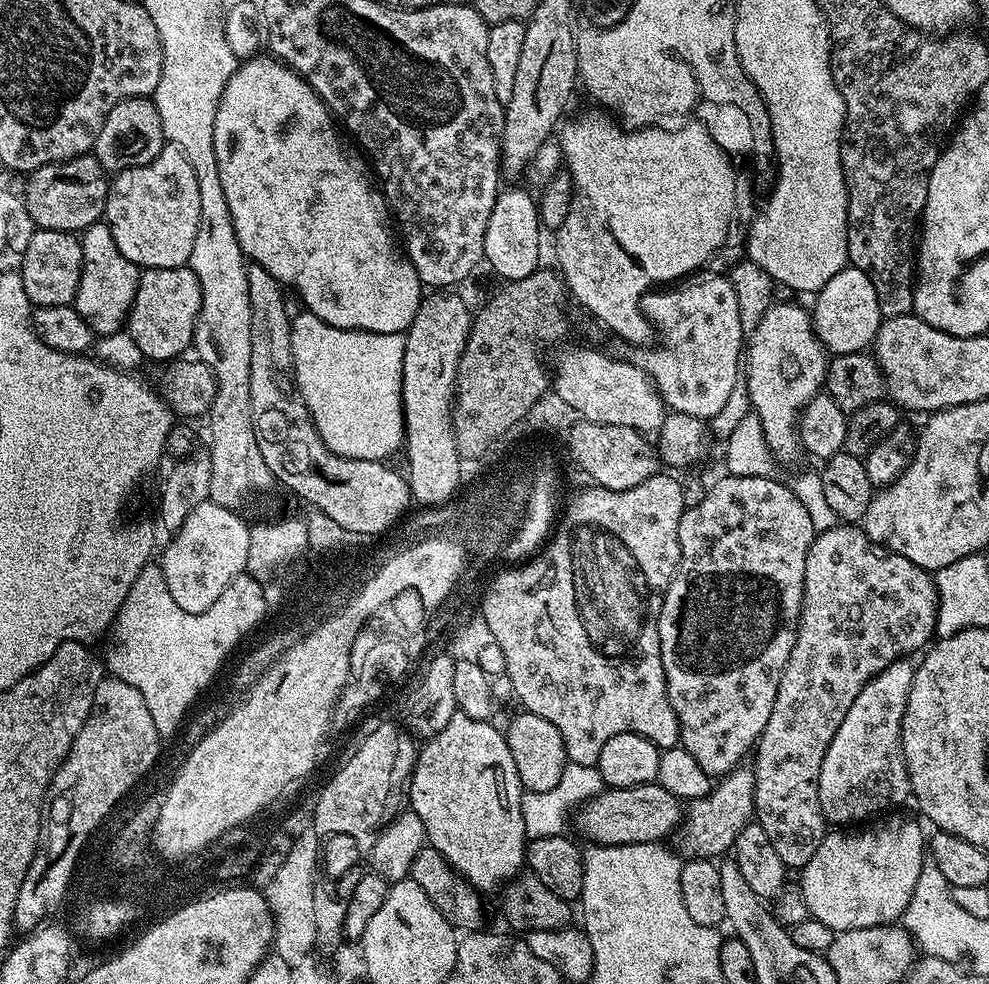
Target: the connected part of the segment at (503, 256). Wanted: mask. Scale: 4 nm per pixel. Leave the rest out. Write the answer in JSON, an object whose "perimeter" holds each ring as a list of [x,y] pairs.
{"perimeter":[[[505,187],[490,210],[490,222],[486,224],[486,242],[484,243],[484,260],[498,275],[507,282],[526,278],[541,267],[540,260],[540,209],[535,195],[524,188]]]}

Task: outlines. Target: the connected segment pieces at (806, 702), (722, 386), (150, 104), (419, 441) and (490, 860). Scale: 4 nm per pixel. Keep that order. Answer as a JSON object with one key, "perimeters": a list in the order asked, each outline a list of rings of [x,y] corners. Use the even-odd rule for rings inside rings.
{"perimeters":[[[[838,522],[830,530],[817,532],[816,537],[812,539],[812,545],[806,554],[804,605],[800,615],[800,629],[796,635],[794,650],[790,650],[790,658],[786,662],[786,670],[780,679],[778,694],[774,698],[774,710],[770,710],[770,722],[766,722],[766,730],[762,730],[760,739],[756,742],[754,749],[756,764],[753,763],[751,765],[752,773],[756,779],[756,789],[754,790],[756,811],[754,816],[762,826],[762,830],[766,830],[774,850],[778,850],[778,858],[782,858],[785,869],[792,870],[793,868],[793,870],[799,870],[804,868],[806,862],[810,862],[810,858],[814,858],[814,850],[818,850],[818,846],[824,837],[826,821],[823,816],[822,806],[819,805],[819,771],[822,770],[823,758],[826,756],[831,739],[834,738],[834,734],[838,733],[838,728],[842,724],[842,720],[846,718],[851,703],[854,702],[858,694],[862,693],[862,688],[871,679],[874,679],[880,671],[886,670],[896,660],[911,657],[911,652],[918,651],[917,653],[919,653],[936,636],[937,618],[938,590],[936,589],[933,573],[922,566],[914,566],[914,562],[910,562],[910,558],[902,558],[902,554],[894,554],[881,548],[879,544],[874,543],[869,538],[863,527],[857,526],[852,522]]],[[[727,275],[704,276],[701,280],[691,280],[684,282],[689,284],[681,283],[667,290],[649,290],[644,293],[640,300],[640,313],[652,323],[653,329],[658,333],[658,343],[641,351],[644,353],[638,357],[638,363],[652,377],[660,391],[660,397],[671,411],[694,414],[698,419],[708,422],[726,406],[730,392],[738,387],[739,380],[736,379],[739,376],[741,379],[742,376],[746,331],[742,328],[738,297]]],[[[147,96],[126,98],[106,114],[102,130],[98,130],[94,155],[109,174],[123,174],[127,168],[141,168],[151,162],[163,150],[166,141],[162,130],[162,118],[156,109],[155,99]]],[[[452,290],[425,295],[405,335],[406,354],[402,362],[404,383],[404,444],[408,448],[408,489],[419,504],[443,506],[458,492],[462,457],[452,443],[448,425],[448,401],[452,393],[457,353],[465,348],[472,329],[473,309]]],[[[457,714],[450,718],[450,722],[446,722],[446,726],[442,726],[442,730],[438,735],[433,736],[432,740],[425,743],[419,749],[416,765],[412,771],[412,779],[409,783],[406,793],[407,799],[410,801],[411,811],[418,814],[418,818],[422,818],[424,823],[424,834],[427,843],[434,850],[438,850],[442,854],[442,858],[446,858],[450,862],[452,869],[459,876],[465,876],[476,891],[481,894],[487,894],[495,890],[503,889],[509,880],[516,879],[521,875],[522,869],[525,867],[524,850],[526,847],[526,833],[524,831],[524,815],[522,814],[522,802],[520,797],[522,789],[520,787],[520,779],[518,778],[518,766],[514,766],[514,754],[510,754],[510,746],[508,745],[507,735],[503,731],[500,732],[495,728],[495,723],[486,720],[475,720],[463,714]]]]}

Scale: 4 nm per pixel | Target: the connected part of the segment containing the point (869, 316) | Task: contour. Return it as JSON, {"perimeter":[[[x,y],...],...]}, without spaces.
{"perimeter":[[[851,266],[844,267],[842,271],[839,271],[838,274],[826,282],[826,286],[815,295],[814,300],[816,300],[816,304],[812,306],[812,325],[816,337],[822,341],[825,351],[828,351],[831,355],[839,356],[856,353],[865,351],[875,341],[877,330],[880,329],[884,317],[878,308],[878,296],[875,293],[873,280],[862,270]]]}

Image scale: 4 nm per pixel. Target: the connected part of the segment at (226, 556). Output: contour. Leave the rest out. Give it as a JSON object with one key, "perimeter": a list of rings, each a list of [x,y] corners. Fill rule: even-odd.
{"perimeter":[[[213,500],[190,510],[190,518],[182,522],[182,526],[171,537],[172,540],[164,548],[164,557],[158,560],[162,574],[166,578],[166,586],[170,590],[170,598],[182,606],[190,614],[202,614],[209,609],[221,588],[230,579],[238,578],[246,569],[246,558],[250,554],[250,524],[240,517],[239,511],[218,506]]]}

